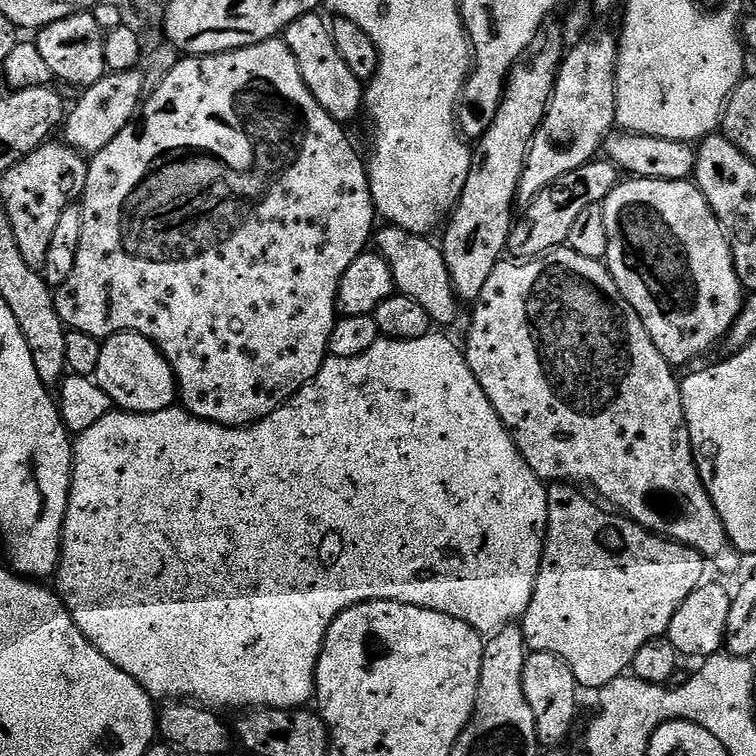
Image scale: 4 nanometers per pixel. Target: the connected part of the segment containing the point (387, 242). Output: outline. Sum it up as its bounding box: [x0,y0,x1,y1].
[374,226,460,327]

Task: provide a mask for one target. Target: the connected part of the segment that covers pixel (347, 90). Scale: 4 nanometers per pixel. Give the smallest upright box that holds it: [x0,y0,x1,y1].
[282,14,365,122]

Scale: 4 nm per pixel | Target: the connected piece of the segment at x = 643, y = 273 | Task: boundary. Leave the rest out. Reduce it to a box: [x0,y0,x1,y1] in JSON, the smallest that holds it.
[603,178,746,366]

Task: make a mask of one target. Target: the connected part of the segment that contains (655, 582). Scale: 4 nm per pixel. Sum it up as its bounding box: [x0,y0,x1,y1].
[522,482,706,690]

